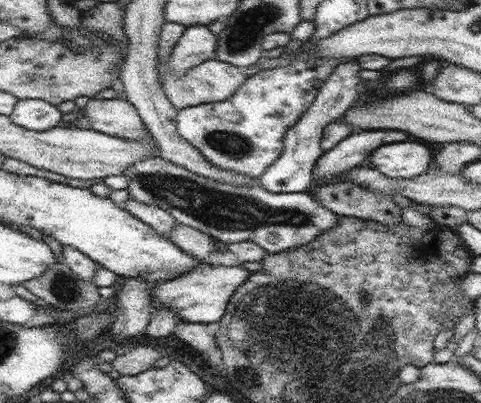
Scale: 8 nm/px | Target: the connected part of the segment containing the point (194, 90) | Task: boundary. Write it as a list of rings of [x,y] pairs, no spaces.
[[[166,21],[162,25],[162,33],[160,33],[160,43],[158,43],[158,53],[156,53],[158,55],[156,69],[158,69],[158,75],[160,75],[160,81],[164,85],[164,93],[166,93],[168,101],[178,111],[186,109],[186,107],[194,107],[194,105],[208,105],[208,103],[216,103],[216,101],[226,101],[248,79],[248,75],[242,69],[236,69],[234,65],[224,65],[220,61],[204,61],[202,65],[196,65],[194,69],[190,69],[186,75],[172,75],[168,71],[168,67],[166,67],[168,57],[172,57],[172,49],[178,43],[178,39],[184,35],[184,29],[186,29],[186,25]]]

